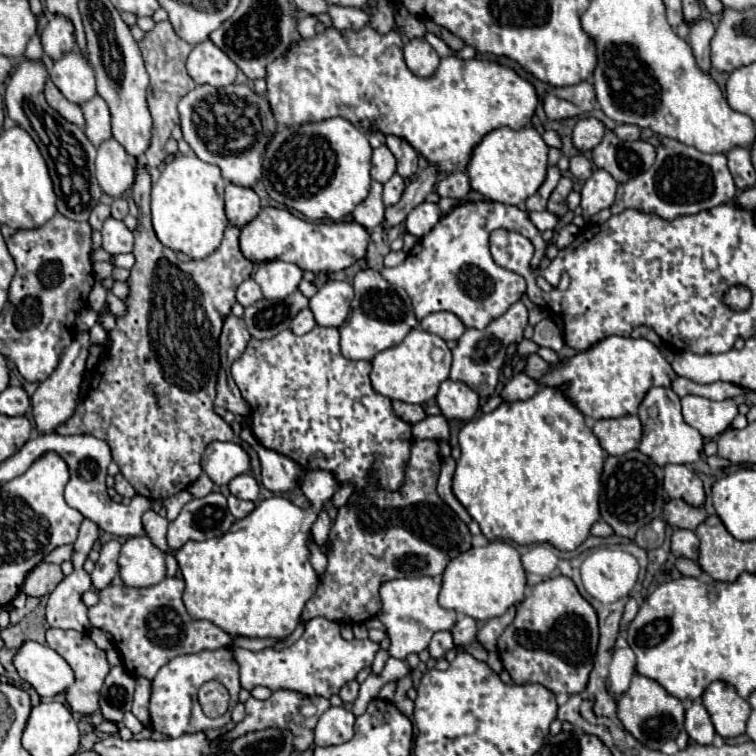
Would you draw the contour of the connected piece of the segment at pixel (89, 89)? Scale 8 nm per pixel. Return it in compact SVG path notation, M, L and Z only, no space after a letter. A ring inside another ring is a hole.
M72 51L62 59L54 61L50 69L50 79L68 101L80 107L96 95L94 73L88 61L78 51Z

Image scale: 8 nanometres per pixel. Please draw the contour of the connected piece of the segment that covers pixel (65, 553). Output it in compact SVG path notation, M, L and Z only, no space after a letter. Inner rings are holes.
M64 545L64 547L58 547L58 549L54 549L52 553L48 553L46 557L44 557L44 561L46 563L62 563L62 561L68 561L70 559L70 555L72 555L72 547L70 545Z

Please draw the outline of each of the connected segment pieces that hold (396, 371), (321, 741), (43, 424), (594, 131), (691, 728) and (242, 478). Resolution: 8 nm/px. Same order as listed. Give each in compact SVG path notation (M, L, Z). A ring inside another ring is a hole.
M412 329L406 339L400 345L394 345L382 353L378 353L372 361L372 389L392 401L404 401L404 403L426 403L436 397L438 387L442 381L448 379L450 375L450 365L452 365L452 353L444 343L438 343L440 339L432 333L426 333L422 329ZM434 347L442 347L446 351L446 357L442 363L434 363L430 353Z
M330 707L324 711L314 729L314 745L330 747L340 745L354 735L354 713L346 707Z
M88 333L76 335L74 341L62 353L60 365L56 367L56 371L44 383L40 383L40 387L32 395L32 413L34 413L38 433L52 433L56 431L56 427L60 427L60 423L66 423L72 417L72 411L76 409L76 403L78 403L78 391L82 383L84 363L88 357L88 347L90 347Z
M580 119L574 127L574 135L572 135L572 141L574 141L574 147L580 151L580 153L588 153L592 151L604 137L604 131L606 127L598 121L598 119Z
M700 701L692 703L692 707L686 709L684 727L686 727L686 733L692 741L696 741L700 745L712 745L716 731L714 731L714 725L710 721L708 711L704 709L704 705Z
M250 473L234 477L228 487L230 487L230 493L238 499L250 499L250 501L258 499L258 483Z

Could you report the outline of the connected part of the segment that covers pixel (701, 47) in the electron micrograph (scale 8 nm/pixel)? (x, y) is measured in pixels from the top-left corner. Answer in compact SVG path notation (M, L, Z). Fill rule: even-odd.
M698 19L692 27L690 27L690 35L688 35L688 43L692 47L692 53L700 65L700 69L710 71L710 41L716 33L716 27L712 25L710 19Z

